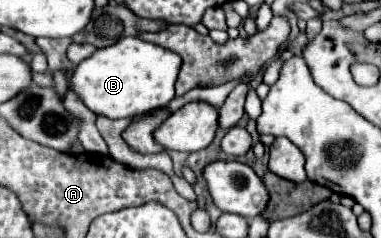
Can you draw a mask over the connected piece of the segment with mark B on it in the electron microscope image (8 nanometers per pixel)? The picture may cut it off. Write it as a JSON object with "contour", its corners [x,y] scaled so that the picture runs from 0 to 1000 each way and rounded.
{"contour":[[[360,151],[312,160],[297,193],[260,202],[239,244],[202,269],[192,303],[192,378],[249,479],[281,496],[349,496],[423,454],[459,412],[459,336],[475,286],[470,227]]]}

